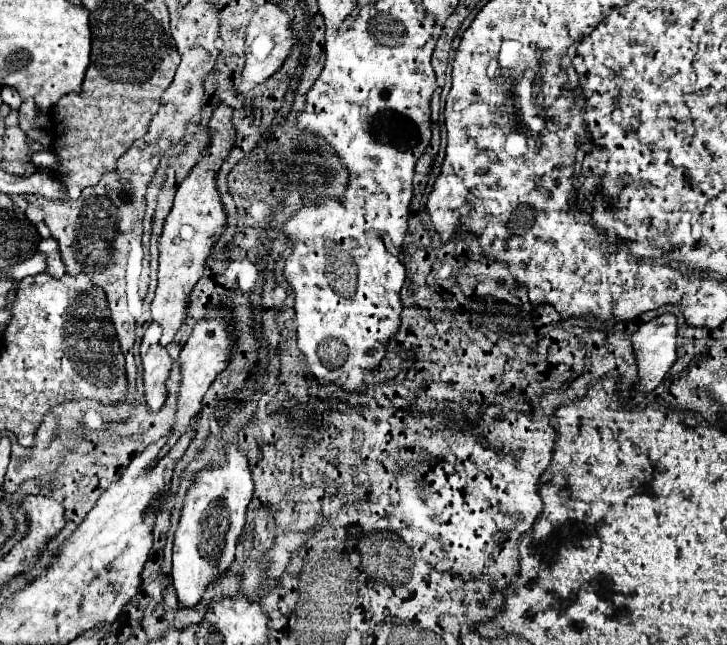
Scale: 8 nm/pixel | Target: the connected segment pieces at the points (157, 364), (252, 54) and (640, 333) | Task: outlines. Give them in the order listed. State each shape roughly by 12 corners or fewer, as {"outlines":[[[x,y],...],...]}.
{"outlines":[[[151,323],[141,341],[143,399],[151,413],[165,403],[171,357]],[[277,5],[253,13],[241,81],[265,83],[293,47],[291,21]],[[663,313],[633,335],[639,391],[677,361],[677,317]]]}

